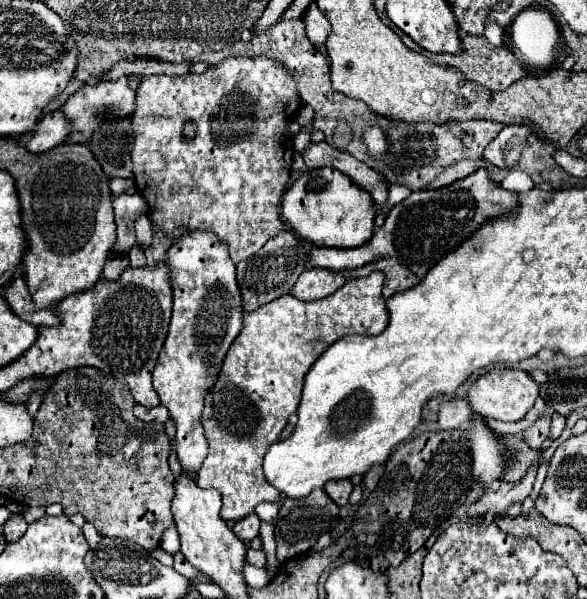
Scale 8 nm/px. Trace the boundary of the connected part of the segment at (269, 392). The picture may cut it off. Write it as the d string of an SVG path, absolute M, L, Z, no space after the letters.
M373 272L365 278L347 280L343 288L335 294L315 300L315 302L301 302L291 294L281 296L269 306L261 306L253 312L243 312L243 330L233 340L233 346L227 350L221 374L215 386L207 394L207 404L203 408L203 428L205 438L209 444L209 454L203 460L201 470L197 472L197 486L199 488L215 488L223 496L221 518L227 522L237 522L245 518L249 512L255 510L259 502L277 502L281 492L265 482L263 474L263 456L267 448L279 438L281 430L285 428L291 414L297 412L303 378L315 360L337 340L349 334L381 334L387 328L389 314L385 306L385 298L381 296L385 276L381 272Z

